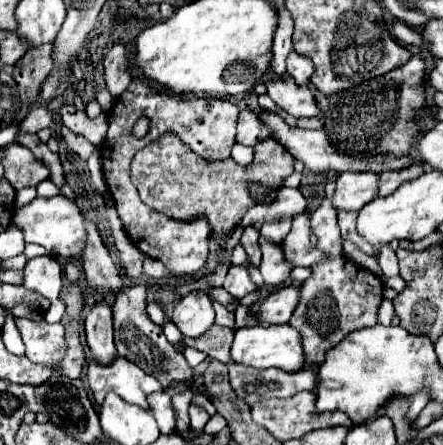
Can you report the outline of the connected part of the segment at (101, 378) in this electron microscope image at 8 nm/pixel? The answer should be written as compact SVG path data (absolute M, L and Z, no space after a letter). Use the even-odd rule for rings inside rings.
M117 356L112 364L102 366L98 362L90 362L87 369L87 379L89 382L90 390L98 390L94 394L96 402L102 404L104 396L108 390L114 390L116 394L120 394L122 398L126 398L130 404L136 404L144 410L148 410L148 402L142 390L150 390L150 392L158 392L160 382L152 375L146 374L140 367L136 366L126 358ZM126 390L134 390L134 392L126 392Z

